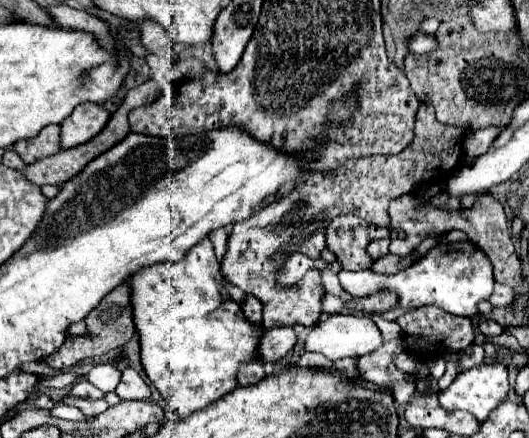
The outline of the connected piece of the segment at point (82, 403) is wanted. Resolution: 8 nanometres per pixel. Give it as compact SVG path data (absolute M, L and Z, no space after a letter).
M65 394L65 396L59 400L59 404L75 406L75 408L83 410L87 418L93 418L93 416L97 416L99 412L103 412L103 410L107 410L107 408L109 408L109 404L107 404L105 400L87 400L87 398L71 396L71 394Z

